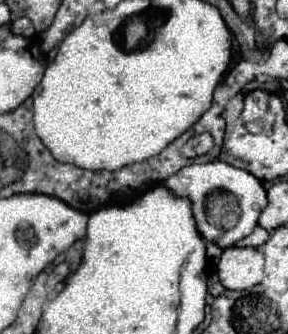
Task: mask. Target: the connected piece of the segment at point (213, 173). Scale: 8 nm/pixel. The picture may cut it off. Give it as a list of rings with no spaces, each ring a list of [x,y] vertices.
[[[221,160],[201,164],[191,162],[173,176],[169,176],[163,186],[173,196],[183,196],[191,202],[199,234],[219,248],[233,246],[237,240],[251,234],[251,230],[257,226],[259,212],[265,208],[267,202],[265,190],[255,176]]]

